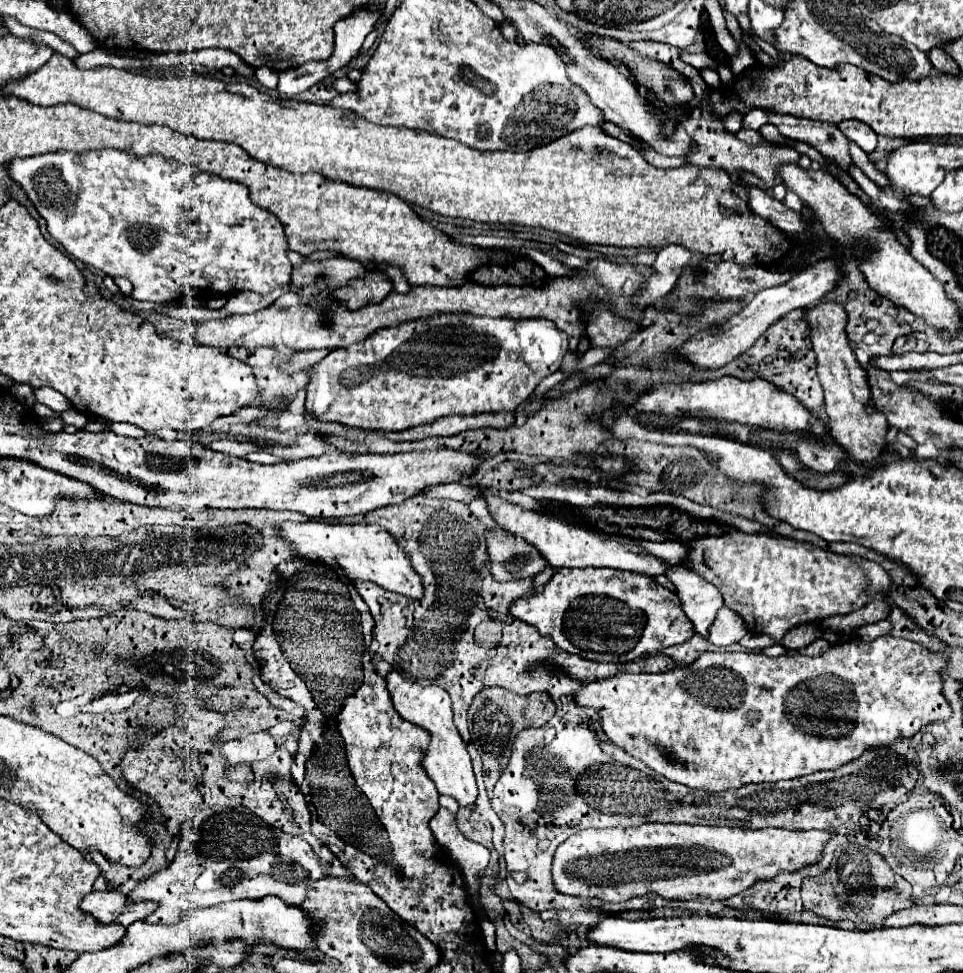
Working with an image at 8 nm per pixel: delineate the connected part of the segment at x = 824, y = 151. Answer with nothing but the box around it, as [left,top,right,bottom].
[768,110,852,170]

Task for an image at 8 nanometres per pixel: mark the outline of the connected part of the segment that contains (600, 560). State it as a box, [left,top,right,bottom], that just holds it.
[460,476,668,576]

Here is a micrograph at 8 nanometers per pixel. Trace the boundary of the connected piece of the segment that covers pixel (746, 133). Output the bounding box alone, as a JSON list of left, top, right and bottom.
[736,126,762,146]

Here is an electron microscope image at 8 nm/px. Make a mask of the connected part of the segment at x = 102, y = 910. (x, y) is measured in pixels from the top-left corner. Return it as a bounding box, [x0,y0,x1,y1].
[80,890,158,926]

